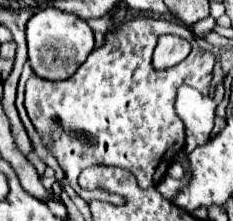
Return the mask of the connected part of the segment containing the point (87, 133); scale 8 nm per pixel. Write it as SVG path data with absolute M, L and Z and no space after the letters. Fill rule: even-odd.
M149 17L131 19L131 21L123 23L117 33L107 33L103 47L95 49L89 55L89 59L77 69L77 73L73 77L69 77L67 81L47 81L47 79L33 75L27 81L25 107L27 107L27 113L33 121L33 125L37 127L43 143L57 157L69 185L77 191L77 195L81 195L85 201L99 199L99 201L121 205L121 203L125 203L125 199L121 199L119 195L81 189L77 185L79 173L91 165L113 165L113 167L131 171L141 189L157 185L167 175L167 169L173 163L173 157L185 147L185 125L179 119L179 115L175 113L175 93L181 85L191 85L197 91L201 91L203 95L209 95L213 67L215 67L215 55L201 49L199 43L195 41L193 33L185 25L181 25L177 21L169 21L169 19L149 19ZM167 33L183 35L191 43L191 53L181 65L175 65L165 71L157 71L151 65L151 55L157 45L157 39Z

